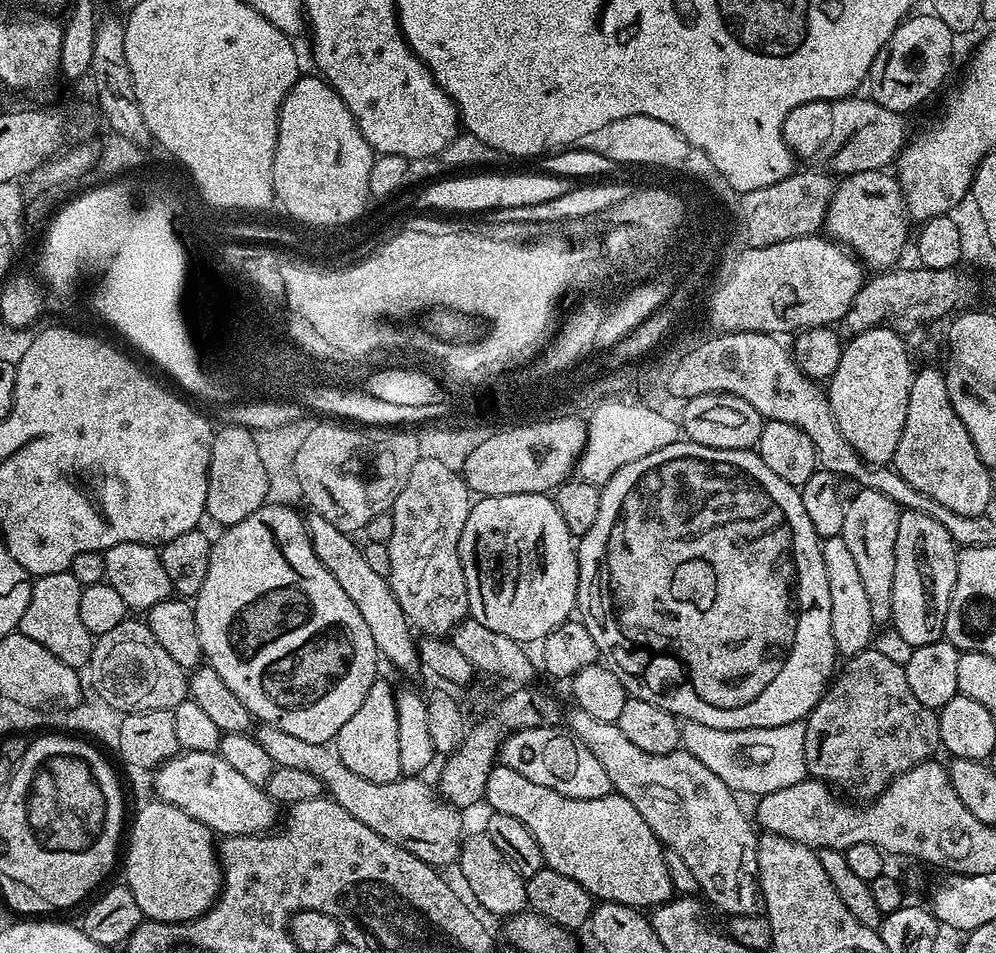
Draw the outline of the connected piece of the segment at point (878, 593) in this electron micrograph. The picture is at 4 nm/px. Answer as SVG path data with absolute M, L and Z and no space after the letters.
M860 488L853 500L847 501L844 521L839 536L850 546L850 555L858 565L858 574L866 586L870 601L870 614L877 626L887 625L892 618L894 598L894 546L898 538L901 509L886 494L869 488Z

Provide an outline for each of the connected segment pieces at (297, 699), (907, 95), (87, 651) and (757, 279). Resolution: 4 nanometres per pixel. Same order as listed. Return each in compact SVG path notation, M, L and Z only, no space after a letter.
M263 504L250 518L242 518L242 522L229 524L223 529L220 537L212 540L212 553L210 562L206 570L206 582L202 582L202 590L194 598L196 609L196 621L198 622L198 642L202 642L204 651L203 659L242 698L242 702L252 711L253 717L260 724L269 724L286 734L294 734L294 738L303 738L305 742L318 742L327 744L335 741L338 730L342 730L342 725L347 722L362 706L362 698L366 698L366 690L378 679L376 672L376 660L378 653L374 646L374 638L370 638L370 626L366 626L366 621L362 619L362 614L358 614L358 606L350 602L346 590L338 586L338 581L322 562L318 562L318 554L314 554L312 539L308 533L308 526L305 517L296 513L295 507L286 504Z
M912 14L901 20L894 30L894 34L890 34L886 46L882 46L882 50L878 50L878 58L874 58L866 81L866 88L869 88L867 91L870 93L871 99L886 106L886 110L894 110L901 114L908 114L911 108L918 107L947 78L948 67L952 64L954 34L946 26L946 22L942 22L942 18L938 18L935 14L916 15Z
M70 570L35 577L30 602L26 602L26 614L22 614L18 629L26 638L34 638L38 646L46 646L46 650L50 650L58 662L77 670L87 665L94 643L78 610L78 602L82 602L81 587Z
M820 234L790 238L761 248L744 246L721 266L716 285L711 285L708 320L721 333L796 334L805 328L832 326L835 320L843 321L865 279L866 269L855 255Z

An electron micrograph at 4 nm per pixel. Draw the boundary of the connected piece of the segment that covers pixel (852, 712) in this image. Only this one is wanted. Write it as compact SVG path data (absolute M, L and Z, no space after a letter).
M876 646L847 657L845 664L848 665L839 669L838 675L824 691L824 697L806 717L806 766L811 779L822 780L836 790L844 788L843 795L853 801L871 802L887 790L894 778L937 755L940 748L938 715L933 709L922 706L911 692L903 663L879 652Z

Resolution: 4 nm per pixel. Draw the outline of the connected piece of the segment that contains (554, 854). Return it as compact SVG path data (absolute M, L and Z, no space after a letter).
M500 762L490 770L484 800L491 811L518 818L518 822L538 838L545 865L558 870L558 874L566 874L566 878L574 878L574 882L578 882L578 886L586 889L597 901L609 900L631 908L651 910L673 899L670 870L666 870L664 857L666 849L654 830L646 826L646 818L642 818L642 814L638 814L624 796L609 794L602 798L570 798L566 794L558 794L558 790L550 790L550 786L530 782L526 774L518 774L518 770L510 770L510 766Z

